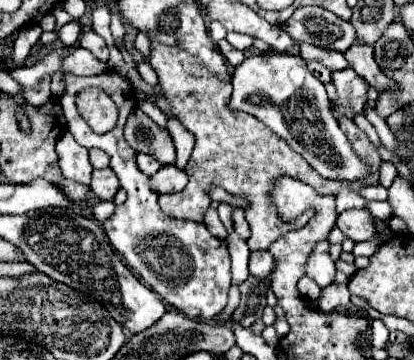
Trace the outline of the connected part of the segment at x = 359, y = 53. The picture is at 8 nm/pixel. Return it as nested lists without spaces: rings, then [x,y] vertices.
[[[355,42],[347,52],[345,52],[345,58],[349,62],[349,66],[361,76],[367,80],[367,84],[371,84],[377,92],[383,92],[387,88],[395,88],[393,80],[389,80],[381,68],[377,66],[377,62],[373,60],[373,46],[369,44],[361,44],[361,42]]]

